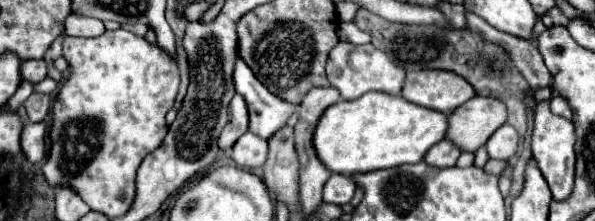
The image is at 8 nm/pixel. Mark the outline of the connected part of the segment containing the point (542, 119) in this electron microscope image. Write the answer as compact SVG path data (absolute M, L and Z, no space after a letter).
M540 102L536 106L536 120L534 120L534 132L532 132L532 154L534 160L546 178L550 186L550 194L556 202L562 202L570 198L572 188L574 188L574 164L576 164L576 154L574 154L574 124L570 120L564 120L560 116L554 116L548 110L548 102Z

